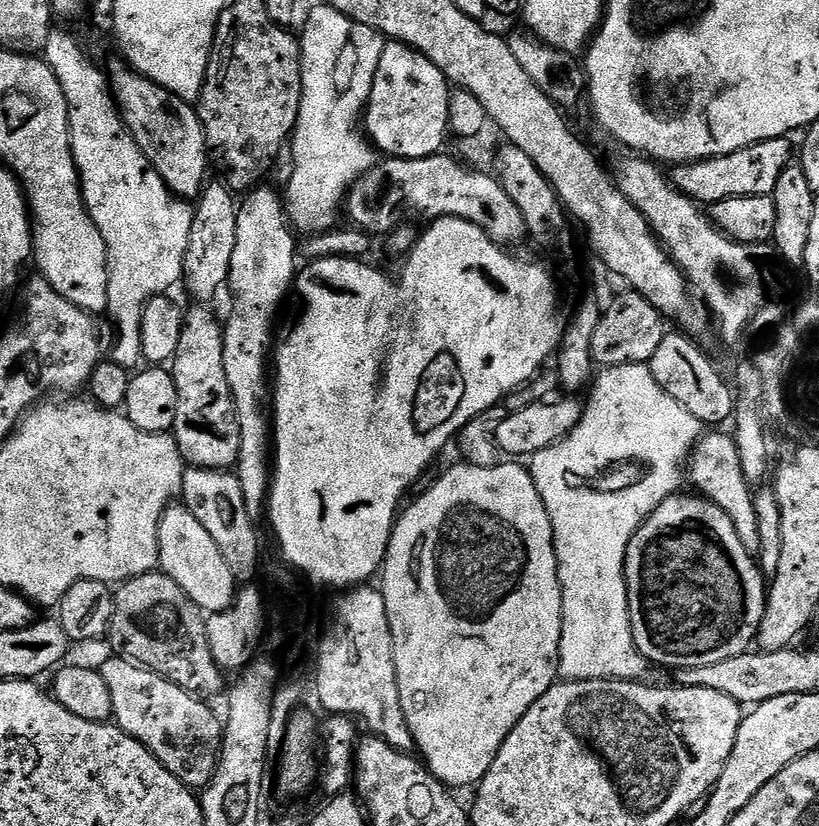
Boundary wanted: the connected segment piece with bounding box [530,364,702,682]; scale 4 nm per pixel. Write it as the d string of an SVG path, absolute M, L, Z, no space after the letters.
M627 364L626 366L603 369L595 377L587 396L588 400L586 399L586 403L583 405L581 420L577 422L576 428L556 444L546 446L545 449L538 450L530 456L530 462L532 462L530 471L534 478L534 486L538 486L538 494L542 494L542 502L550 514L550 522L554 530L554 550L558 558L558 578L562 586L562 638L560 639L559 675L569 680L635 680L640 682L647 677L644 675L647 674L648 668L650 669L650 664L638 650L632 633L630 610L628 609L628 587L624 577L626 550L636 531L646 522L648 515L654 510L658 510L658 506L662 506L662 502L666 502L666 498L675 496L681 491L680 472L682 476L689 463L692 449L696 447L696 442L702 435L702 425L698 418L694 418L694 414L690 414L690 410L686 410L686 406L682 406L682 402L670 398L670 394L666 394L662 390L662 386L658 386L648 364Z

